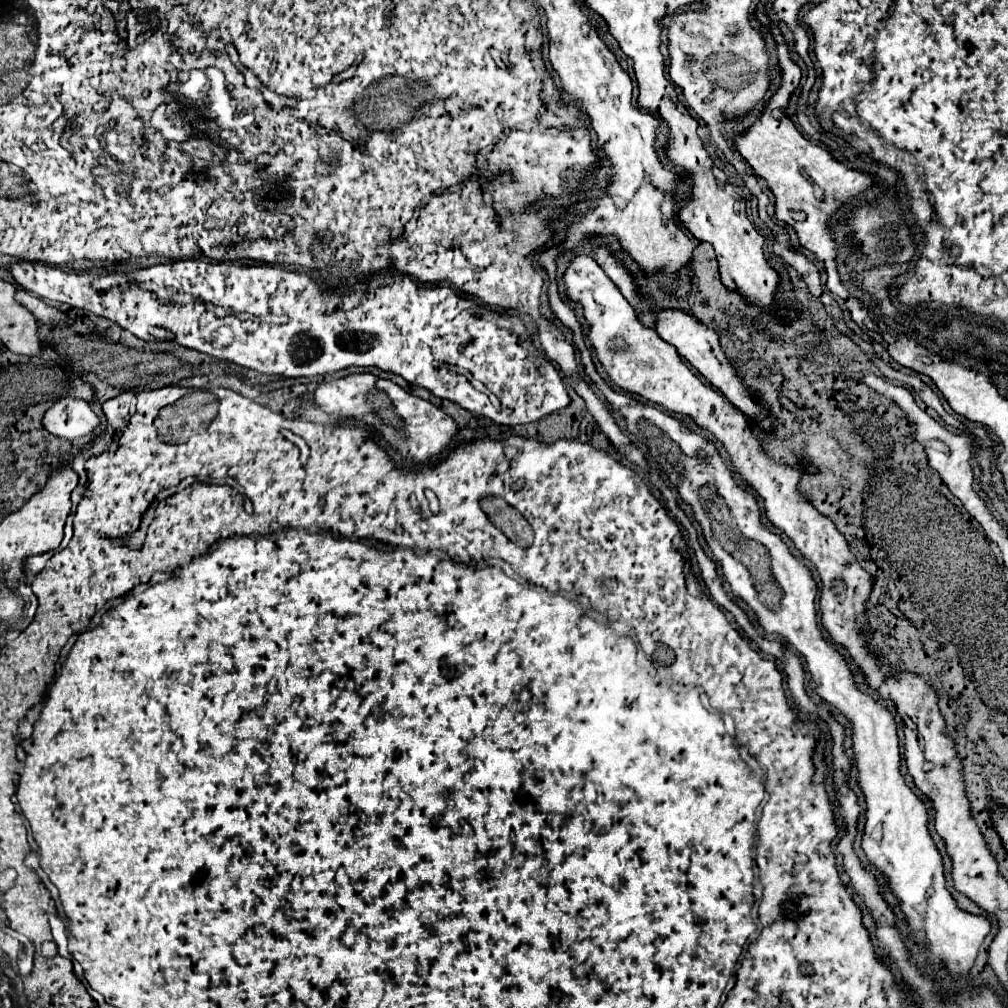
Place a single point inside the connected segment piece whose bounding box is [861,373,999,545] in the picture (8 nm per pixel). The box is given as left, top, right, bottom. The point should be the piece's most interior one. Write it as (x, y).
(950, 455)

